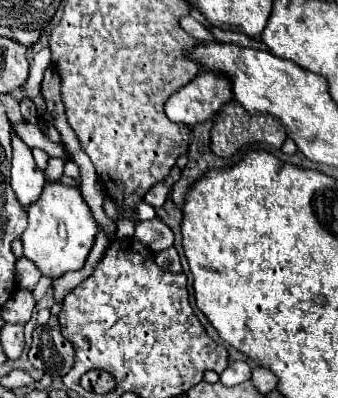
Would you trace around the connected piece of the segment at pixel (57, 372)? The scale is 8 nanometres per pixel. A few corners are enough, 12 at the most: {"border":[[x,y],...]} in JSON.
{"border":[[57,317],[35,327],[29,361],[51,377],[73,367],[75,353]]}

